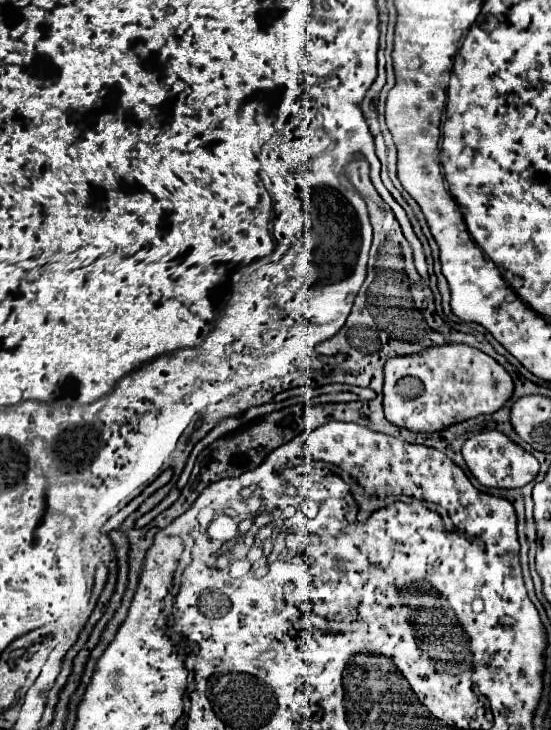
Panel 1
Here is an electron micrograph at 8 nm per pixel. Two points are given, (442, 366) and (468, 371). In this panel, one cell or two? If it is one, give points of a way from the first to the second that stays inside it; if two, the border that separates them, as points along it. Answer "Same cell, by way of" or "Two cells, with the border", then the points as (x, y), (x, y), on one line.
Same cell, by way of (455, 370)

